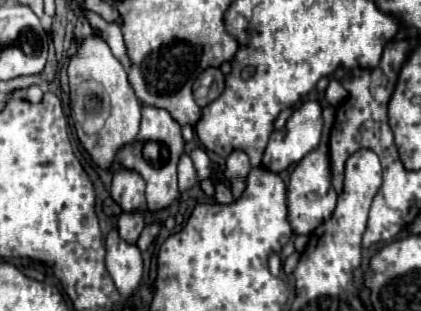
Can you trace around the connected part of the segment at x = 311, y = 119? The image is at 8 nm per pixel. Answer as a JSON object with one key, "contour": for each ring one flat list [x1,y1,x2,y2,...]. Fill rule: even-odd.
{"contour":[[305,101,305,103,287,119,287,123,283,125,283,129,271,133,271,139,269,139,269,143,267,143,267,147,265,147,265,153,263,153,261,167,267,169,267,171,271,171,271,173,281,173,281,171,285,171,289,165,299,163,309,151,313,151,313,149,319,145,321,129,323,129,323,119,321,119,321,107,319,107,319,103,317,103,317,101]]}

